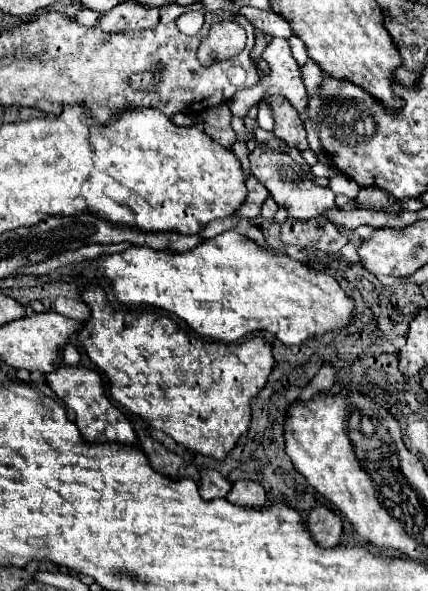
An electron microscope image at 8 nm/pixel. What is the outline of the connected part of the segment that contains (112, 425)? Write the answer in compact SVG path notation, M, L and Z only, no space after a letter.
M63 365L63 367L55 369L55 373L47 375L47 383L57 393L57 397L61 397L63 403L75 411L75 423L77 423L81 435L89 443L95 443L95 441L101 441L101 443L117 441L117 443L129 443L129 445L135 443L135 431L133 431L129 419L109 401L101 373L97 373L93 369L85 369L85 367Z

